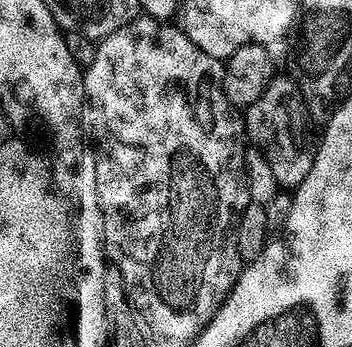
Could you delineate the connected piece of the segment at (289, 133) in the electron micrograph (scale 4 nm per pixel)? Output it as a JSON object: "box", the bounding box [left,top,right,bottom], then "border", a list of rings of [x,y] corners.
{"box":[245,75,313,190],"border":[[[276,75],[265,86],[261,98],[257,102],[246,105],[247,120],[245,116],[245,136],[248,141],[252,140],[254,147],[269,162],[269,170],[273,170],[273,178],[277,178],[280,189],[294,190],[301,182],[305,182],[305,174],[309,174],[309,166],[313,155],[312,145],[307,145],[307,124],[309,117],[304,109],[303,100],[299,97],[299,88],[290,75]]]}

